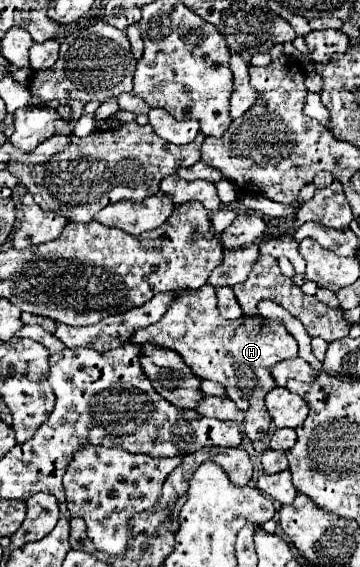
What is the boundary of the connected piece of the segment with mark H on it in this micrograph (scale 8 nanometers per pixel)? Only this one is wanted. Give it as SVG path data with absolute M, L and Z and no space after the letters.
M210 285L180 291L176 295L176 301L168 305L164 317L158 323L152 323L152 327L136 331L130 343L152 343L156 347L172 349L184 359L194 375L224 383L226 395L246 413L246 421L242 423L242 427L252 441L264 439L272 421L264 405L266 393L276 387L270 373L272 365L284 359L298 357L298 343L280 321L270 321L260 315L244 315L234 321L224 319L218 313L216 293Z

